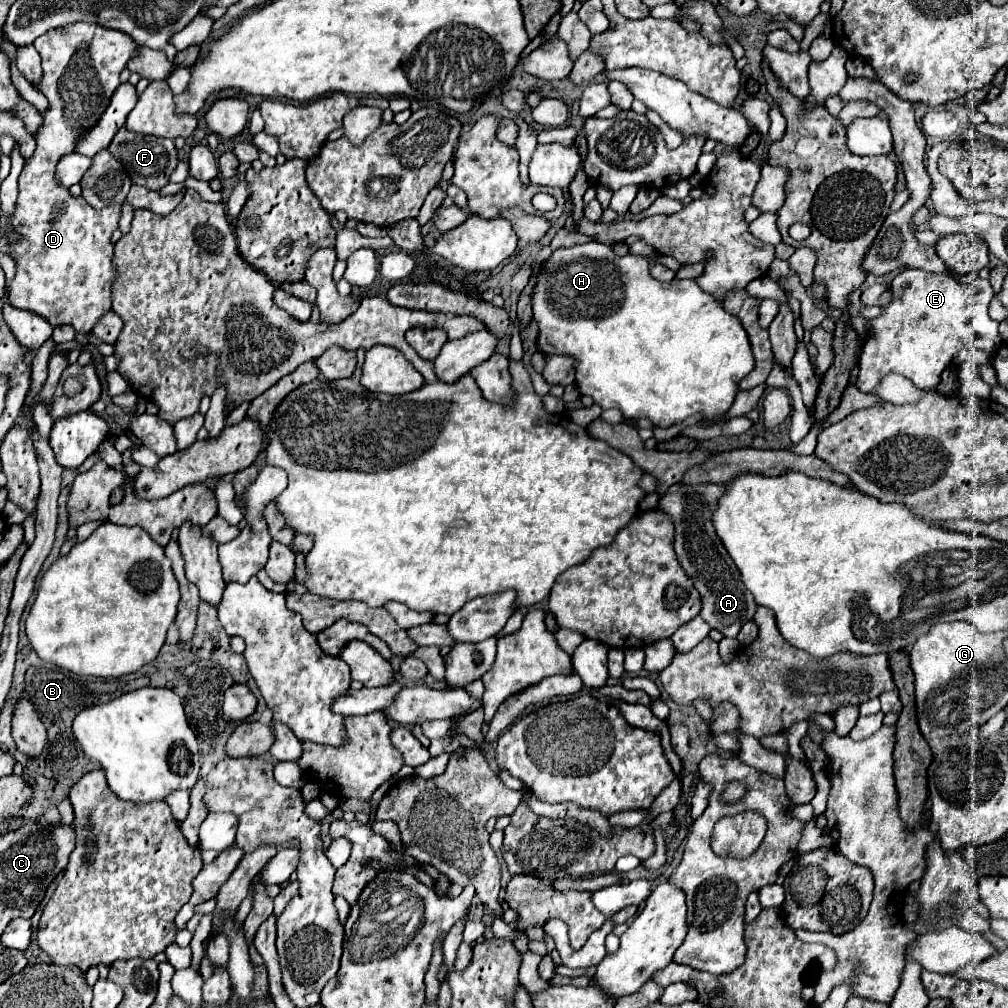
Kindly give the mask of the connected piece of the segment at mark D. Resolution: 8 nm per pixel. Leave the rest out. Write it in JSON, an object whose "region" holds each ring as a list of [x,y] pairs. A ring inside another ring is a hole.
{"region":[[[74,23],[74,25],[66,25],[66,27],[60,27],[60,29],[56,29],[56,31],[48,31],[46,35],[40,35],[36,41],[34,41],[34,47],[36,47],[36,51],[40,53],[40,57],[42,57],[42,69],[44,69],[44,77],[42,77],[42,83],[38,85],[40,87],[40,91],[48,97],[48,101],[50,101],[50,111],[46,111],[44,113],[44,127],[36,133],[36,151],[34,151],[34,155],[26,161],[26,165],[24,165],[24,171],[20,173],[20,195],[18,195],[18,203],[16,203],[16,213],[14,213],[14,219],[12,219],[12,227],[22,235],[22,241],[16,245],[16,247],[12,247],[12,257],[14,257],[14,261],[16,261],[16,277],[14,277],[14,281],[10,283],[10,303],[14,305],[14,307],[18,307],[18,309],[26,309],[26,311],[32,311],[32,313],[38,313],[38,315],[42,315],[46,321],[50,321],[50,325],[71,325],[75,330],[75,341],[81,344],[84,348],[89,344],[87,335],[90,333],[92,327],[96,324],[96,321],[100,319],[100,317],[104,317],[110,309],[112,309],[112,283],[116,281],[116,267],[114,267],[114,263],[112,263],[112,255],[114,255],[114,245],[112,245],[112,233],[114,233],[114,229],[118,229],[118,219],[120,219],[120,209],[114,205],[114,207],[106,207],[104,209],[104,215],[102,215],[102,211],[96,211],[94,207],[90,207],[82,197],[72,197],[70,195],[70,191],[68,189],[64,189],[64,187],[60,187],[58,185],[58,181],[54,179],[54,167],[56,167],[56,161],[60,159],[60,155],[64,155],[64,153],[68,153],[68,151],[74,151],[74,143],[76,143],[76,139],[80,137],[80,133],[84,133],[88,127],[92,127],[96,121],[98,121],[98,117],[104,113],[104,109],[108,107],[108,103],[110,103],[110,97],[112,97],[112,93],[114,93],[114,89],[118,87],[118,77],[120,77],[120,73],[122,73],[122,69],[126,67],[126,63],[132,59],[132,57],[136,57],[136,51],[140,49],[138,47],[138,43],[130,37],[130,35],[126,35],[124,31],[116,31],[116,29],[104,29],[104,27],[100,27],[100,25],[96,25],[96,23]]]}

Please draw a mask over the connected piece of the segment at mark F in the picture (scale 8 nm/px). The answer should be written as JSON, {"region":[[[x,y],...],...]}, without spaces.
{"region":[[[124,127],[114,135],[108,151],[116,159],[120,159],[120,163],[124,163],[124,169],[128,171],[132,183],[142,185],[150,191],[162,189],[168,183],[172,171],[178,165],[178,153],[176,153],[176,147],[174,147],[172,139],[162,139],[162,137],[152,137],[152,135],[138,135],[138,133],[126,131]]]}

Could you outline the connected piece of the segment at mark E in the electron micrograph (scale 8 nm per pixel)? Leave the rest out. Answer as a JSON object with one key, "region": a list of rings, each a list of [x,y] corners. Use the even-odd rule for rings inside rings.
{"region":[[[904,269],[898,273],[892,283],[894,299],[884,307],[884,313],[872,321],[872,329],[868,331],[868,339],[864,343],[862,355],[858,359],[858,379],[856,387],[862,393],[874,391],[882,377],[888,373],[898,373],[910,379],[918,389],[936,389],[940,383],[942,371],[950,365],[950,361],[968,345],[1000,345],[998,323],[988,315],[988,303],[994,297],[994,291],[988,279],[974,279],[970,285],[960,283],[952,273],[930,273],[924,269]]]}

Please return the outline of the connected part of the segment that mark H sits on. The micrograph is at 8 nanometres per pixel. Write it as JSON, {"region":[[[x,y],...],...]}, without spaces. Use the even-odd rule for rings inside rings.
{"region":[[[592,241],[592,243],[584,243],[584,245],[574,245],[574,247],[568,247],[568,249],[556,249],[544,263],[540,275],[538,275],[538,285],[534,289],[534,295],[532,295],[532,311],[534,311],[534,317],[540,325],[540,335],[538,335],[538,349],[546,355],[552,355],[552,353],[564,353],[564,355],[572,355],[576,357],[576,387],[582,395],[590,395],[594,399],[594,403],[598,403],[602,409],[620,409],[624,419],[642,419],[642,417],[648,417],[656,427],[674,427],[674,425],[680,425],[682,421],[686,421],[688,417],[700,413],[704,421],[712,423],[712,425],[722,425],[726,423],[726,413],[728,409],[732,407],[732,401],[736,397],[736,393],[740,391],[740,381],[752,371],[754,367],[754,355],[752,355],[752,349],[750,349],[750,341],[748,341],[748,335],[742,327],[742,323],[730,315],[728,311],[724,311],[724,307],[720,303],[716,303],[716,299],[712,295],[708,295],[706,291],[702,291],[698,287],[698,283],[694,279],[688,279],[688,281],[680,281],[680,279],[674,279],[670,281],[668,285],[666,283],[660,283],[656,281],[652,275],[650,275],[650,269],[648,269],[648,261],[642,257],[636,257],[636,255],[628,255],[622,259],[622,269],[618,265],[618,257],[616,253],[612,251],[610,245],[606,243],[600,243],[600,241]],[[626,261],[630,261],[630,269],[634,271],[634,263],[636,263],[636,269],[638,273],[626,273],[622,269],[626,269]]]}

